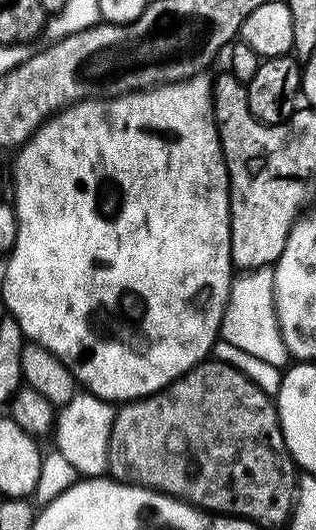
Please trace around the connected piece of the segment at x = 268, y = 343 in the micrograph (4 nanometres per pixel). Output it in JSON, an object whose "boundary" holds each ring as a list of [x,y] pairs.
{"boundary":[[[272,267],[250,269],[238,275],[231,283],[220,337],[265,362],[282,367],[288,363],[289,357],[276,320],[274,288],[275,273]]]}

